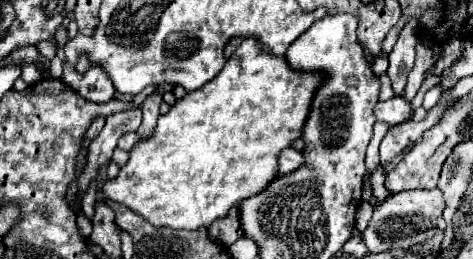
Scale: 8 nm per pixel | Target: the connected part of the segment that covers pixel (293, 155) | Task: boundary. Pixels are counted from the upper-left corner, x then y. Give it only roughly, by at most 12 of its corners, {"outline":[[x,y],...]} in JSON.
{"outline":[[294,148],[280,152],[280,174],[304,164],[304,154]]}

